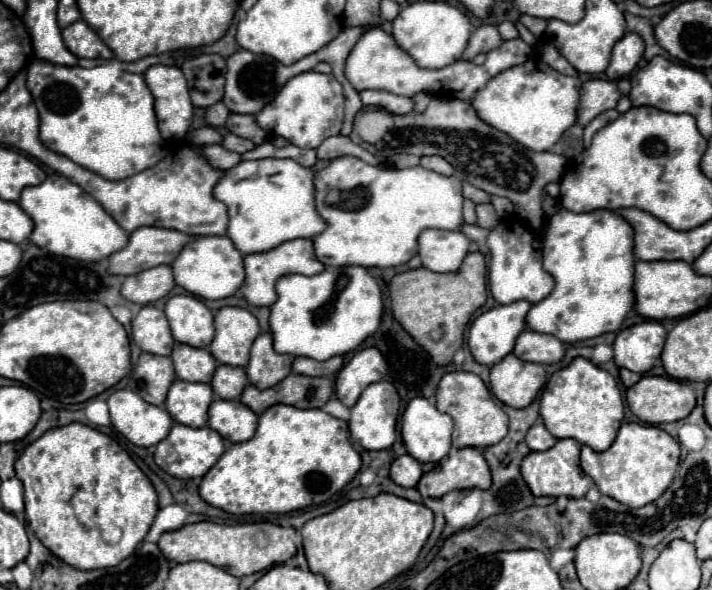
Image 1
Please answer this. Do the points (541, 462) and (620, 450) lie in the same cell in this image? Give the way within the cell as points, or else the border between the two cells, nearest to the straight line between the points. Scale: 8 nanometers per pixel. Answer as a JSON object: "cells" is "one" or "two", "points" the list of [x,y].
{"cells":"two","points":[[582,446],[580,452],[581,469],[583,469],[583,471],[589,477],[591,477],[591,479],[593,479],[594,486]]}

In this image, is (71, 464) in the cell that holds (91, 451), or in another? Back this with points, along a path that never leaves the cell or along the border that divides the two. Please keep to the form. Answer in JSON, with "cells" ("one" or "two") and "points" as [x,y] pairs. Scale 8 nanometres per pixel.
{"cells":"one","points":[[77,450]]}

